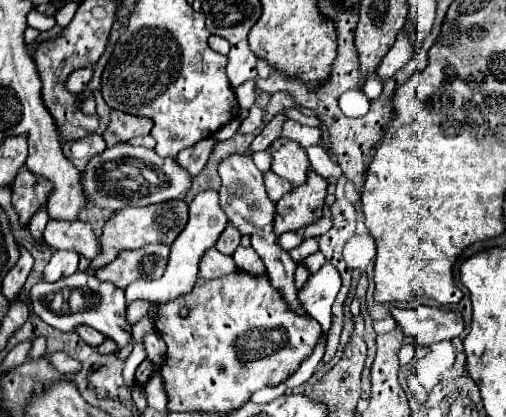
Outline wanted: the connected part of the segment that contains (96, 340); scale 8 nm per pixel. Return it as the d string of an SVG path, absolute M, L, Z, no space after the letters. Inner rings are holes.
M77 326L77 334L89 344L89 346L99 346L103 344L105 336L101 332L97 332L95 328L89 328L89 326Z

